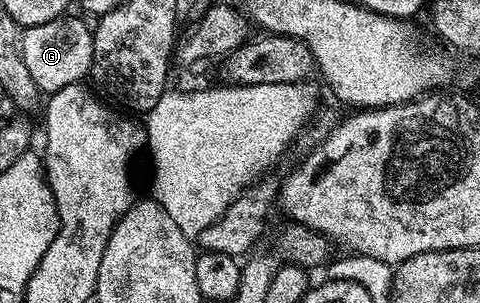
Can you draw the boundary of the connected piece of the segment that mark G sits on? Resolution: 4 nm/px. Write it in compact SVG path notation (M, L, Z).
M62 16L51 23L37 24L22 31L19 39L19 51L23 54L25 68L33 76L40 91L54 92L82 83L91 73L93 62L93 33L90 25L86 26L79 18Z

